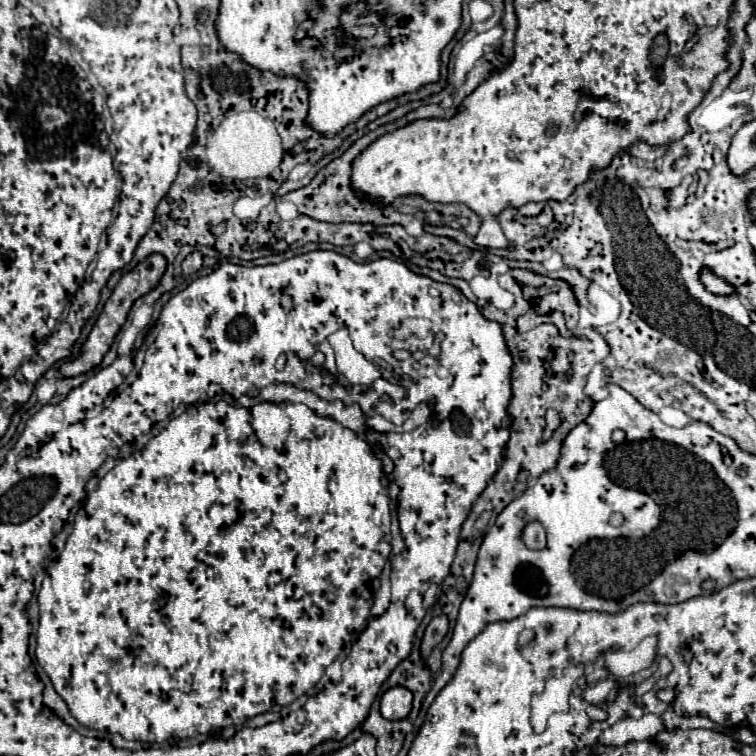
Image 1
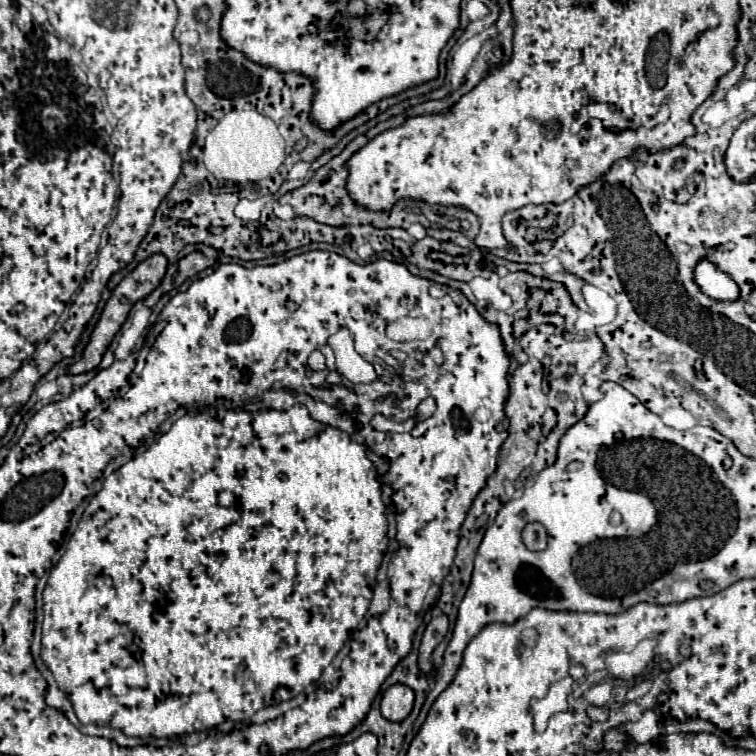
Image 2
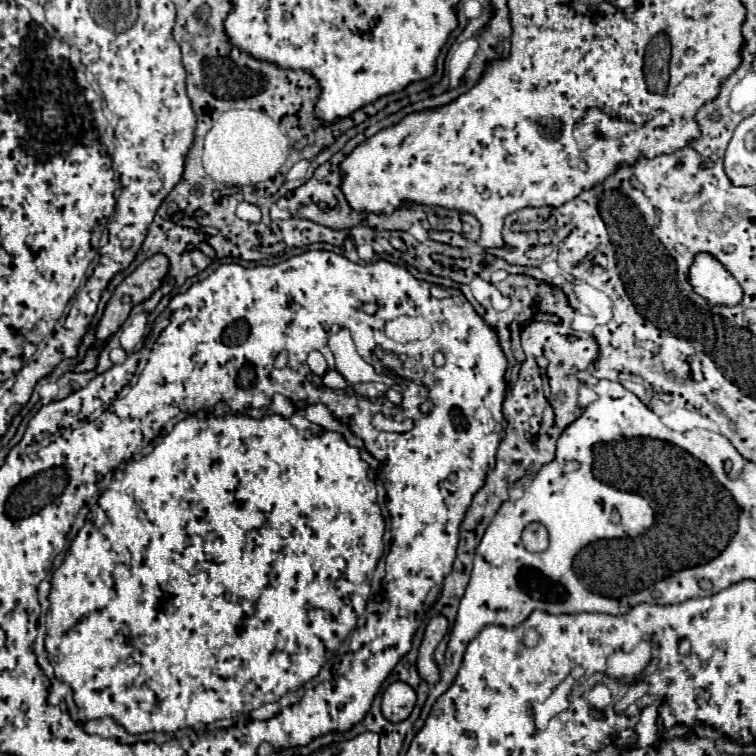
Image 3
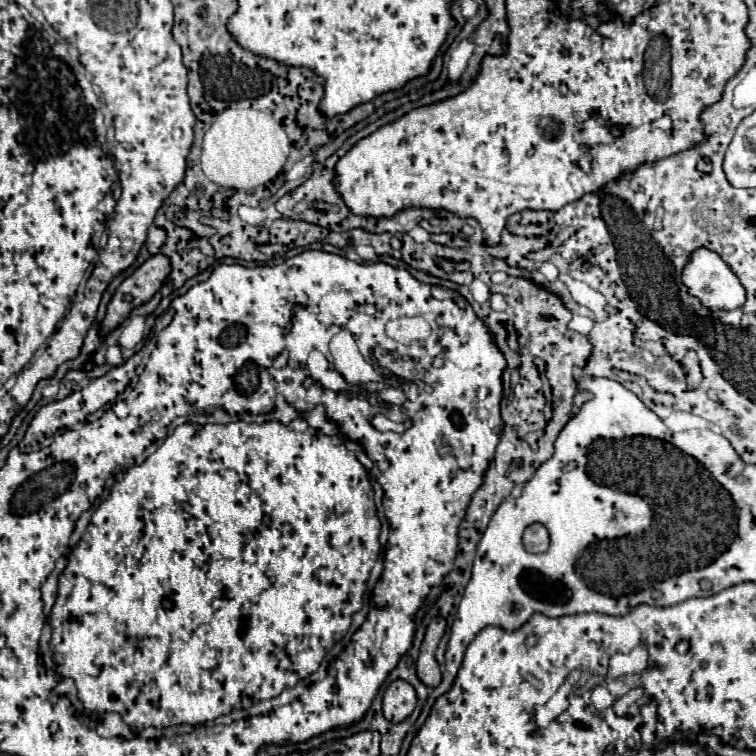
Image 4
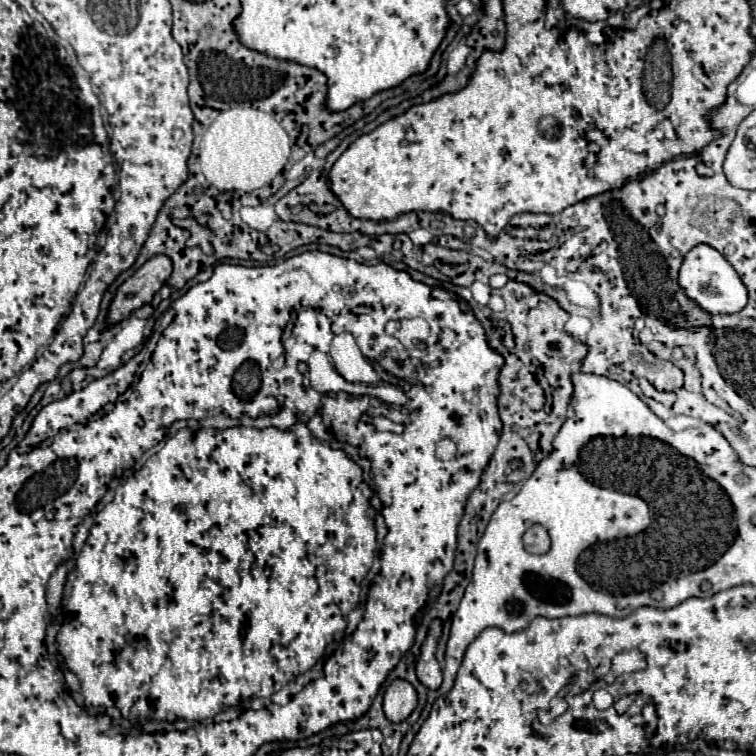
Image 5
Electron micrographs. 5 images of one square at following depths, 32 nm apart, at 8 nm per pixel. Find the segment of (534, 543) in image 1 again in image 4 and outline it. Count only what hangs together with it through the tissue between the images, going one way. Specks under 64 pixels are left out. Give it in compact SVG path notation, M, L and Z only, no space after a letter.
M542 524L528 526L522 540L524 540L524 548L528 552L534 552L534 554L546 552L548 546L550 546L550 536L548 536L548 532L546 532L546 528Z

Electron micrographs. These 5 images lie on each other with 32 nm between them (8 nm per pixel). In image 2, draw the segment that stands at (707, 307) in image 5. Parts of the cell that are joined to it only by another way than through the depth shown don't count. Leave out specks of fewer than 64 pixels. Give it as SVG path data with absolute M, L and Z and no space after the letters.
M702 258L694 268L694 282L698 288L718 302L736 302L740 300L740 288L738 284L718 266L706 258Z

